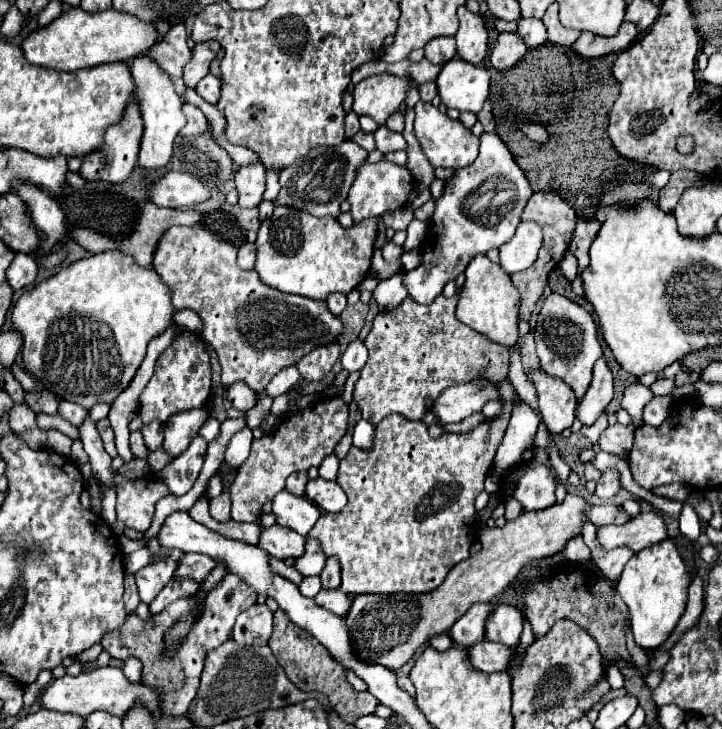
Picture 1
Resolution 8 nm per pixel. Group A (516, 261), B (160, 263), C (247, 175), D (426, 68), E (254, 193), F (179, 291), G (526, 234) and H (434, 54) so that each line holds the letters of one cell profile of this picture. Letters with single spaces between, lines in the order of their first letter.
A G
B F
C E
D
H

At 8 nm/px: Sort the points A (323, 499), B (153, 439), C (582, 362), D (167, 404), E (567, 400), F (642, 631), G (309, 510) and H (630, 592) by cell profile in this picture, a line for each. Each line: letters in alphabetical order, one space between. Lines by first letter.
A
B
C
D
E
F H
G

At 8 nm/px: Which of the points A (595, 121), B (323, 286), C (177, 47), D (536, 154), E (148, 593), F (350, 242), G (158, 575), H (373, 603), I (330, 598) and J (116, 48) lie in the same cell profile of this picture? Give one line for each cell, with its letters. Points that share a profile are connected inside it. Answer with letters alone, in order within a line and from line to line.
A D
B F
C
E G
H
I
J

